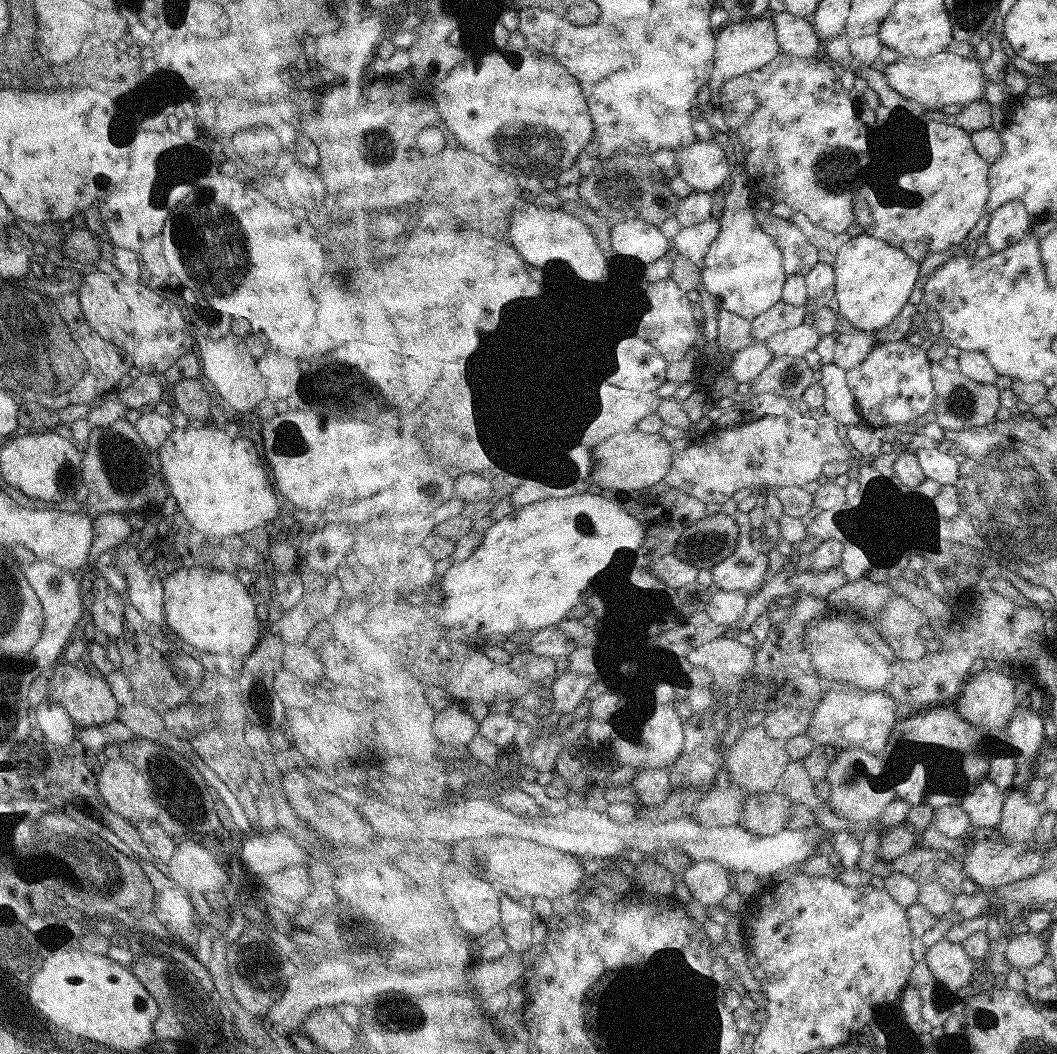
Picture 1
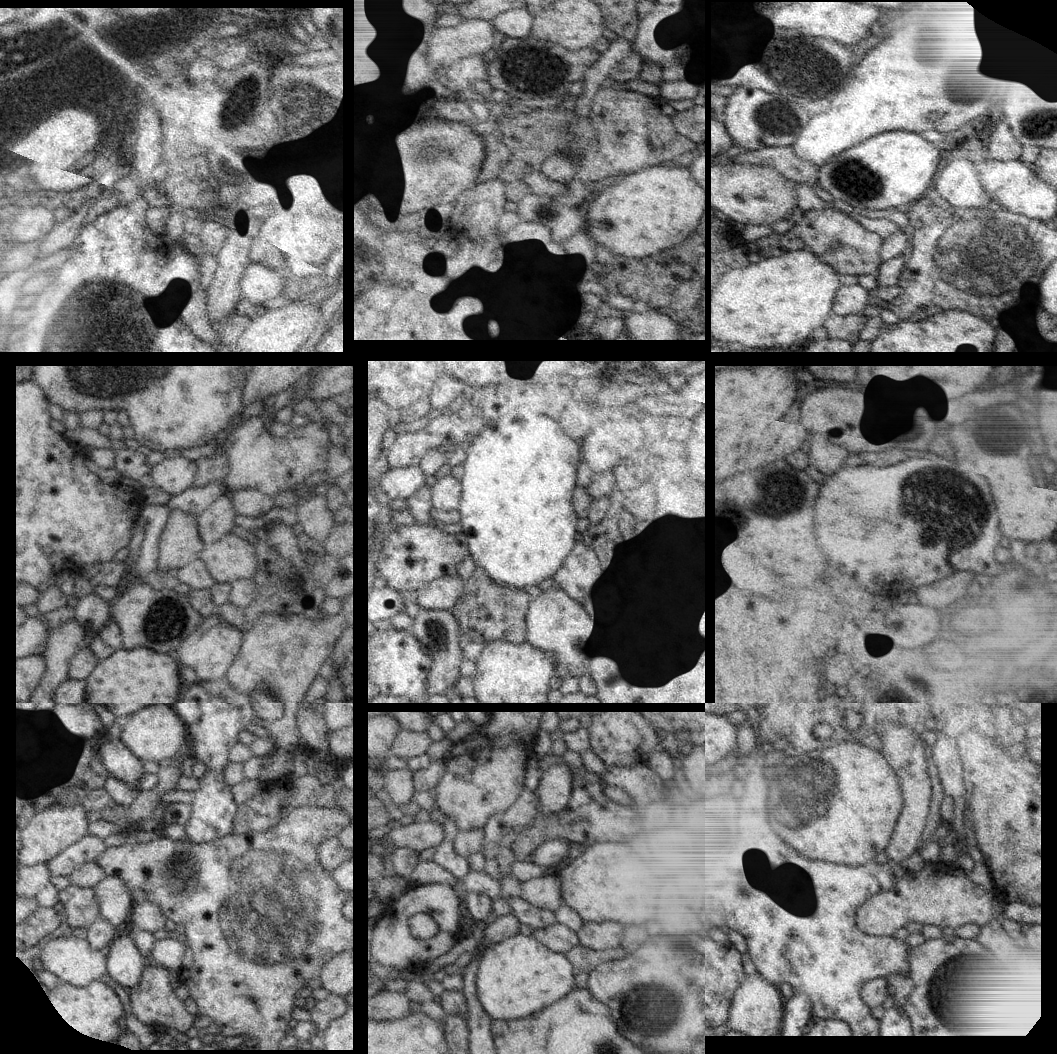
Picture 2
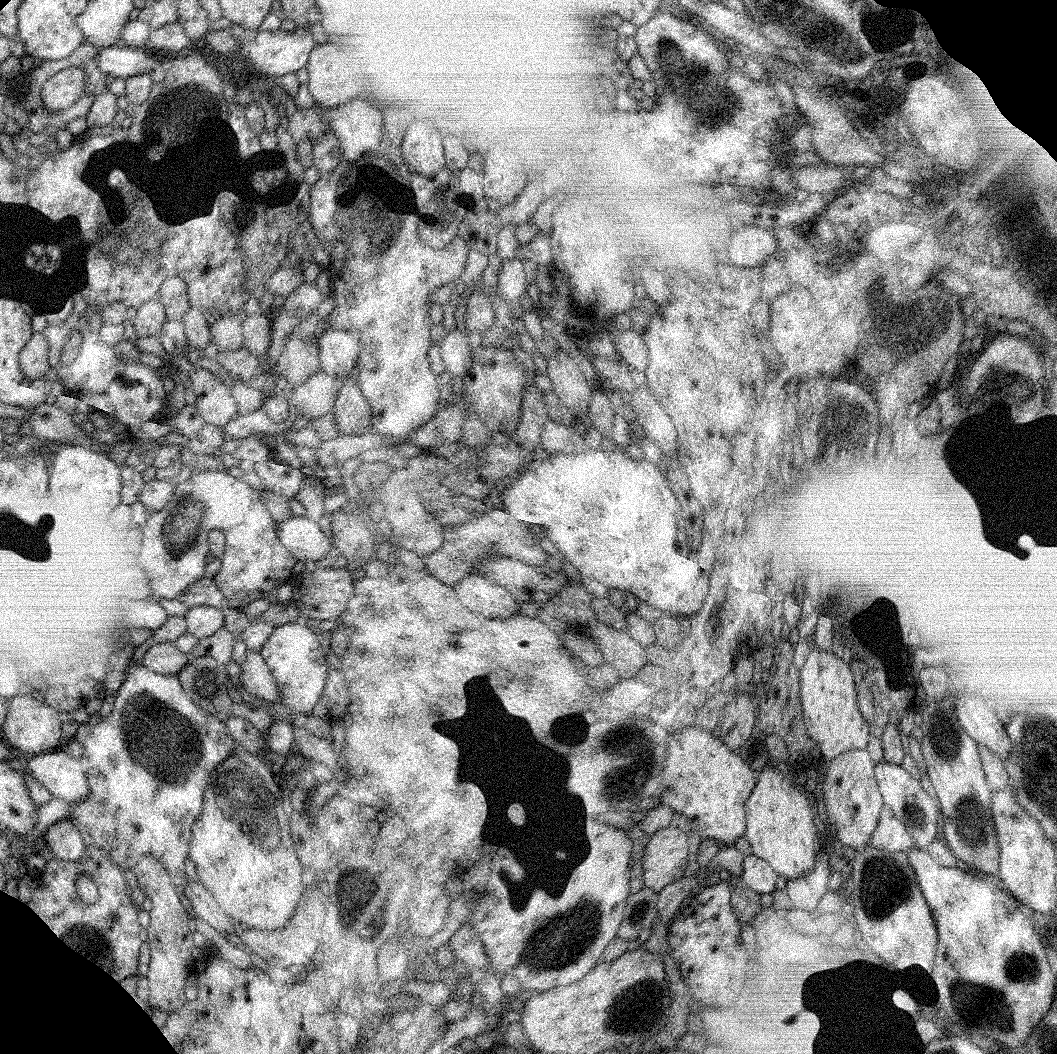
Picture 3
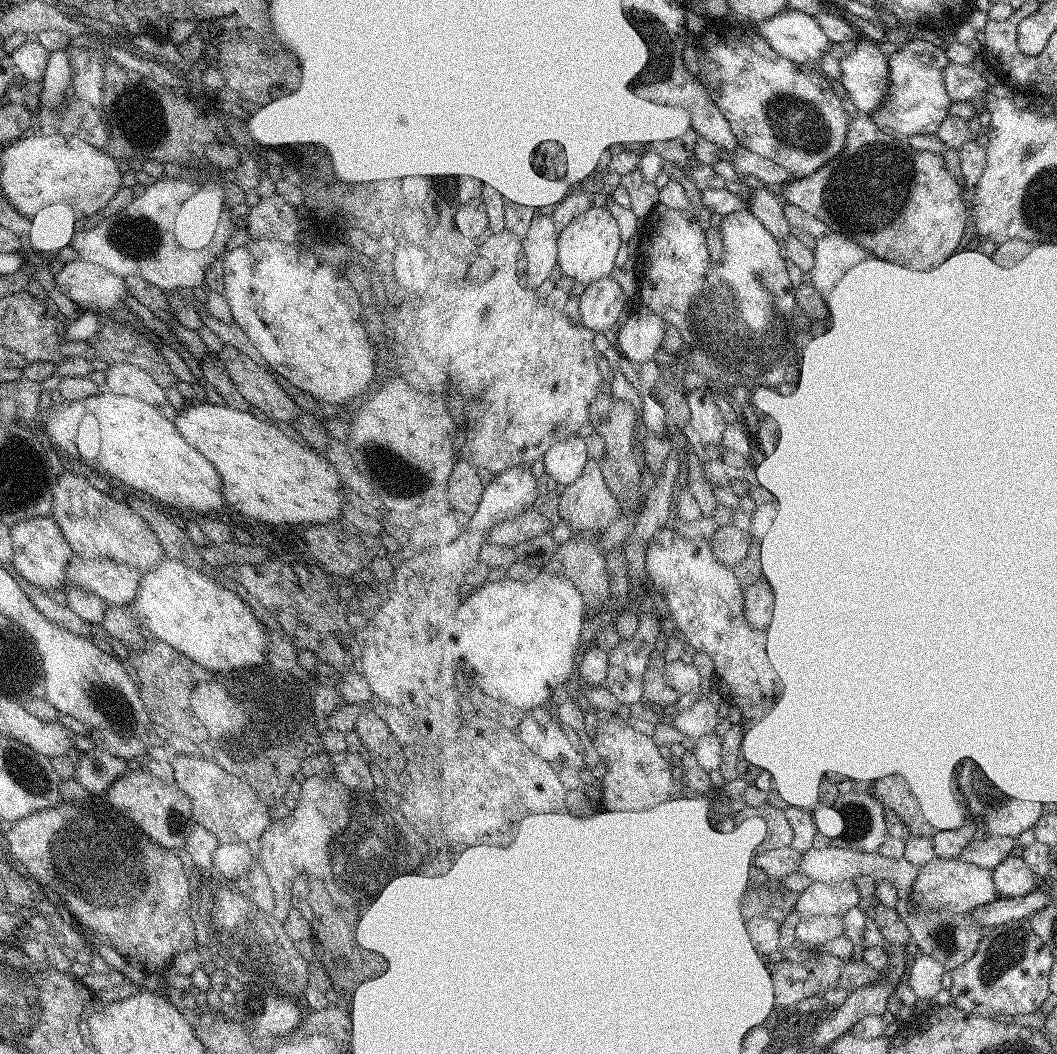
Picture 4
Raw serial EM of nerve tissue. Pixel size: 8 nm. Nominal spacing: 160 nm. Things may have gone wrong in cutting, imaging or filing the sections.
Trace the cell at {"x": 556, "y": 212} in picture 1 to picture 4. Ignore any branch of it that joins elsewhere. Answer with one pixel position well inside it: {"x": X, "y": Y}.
{"x": 592, "y": 245}

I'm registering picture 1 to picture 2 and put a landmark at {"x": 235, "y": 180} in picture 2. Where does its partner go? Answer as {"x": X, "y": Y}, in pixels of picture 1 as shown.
{"x": 461, "y": 978}

